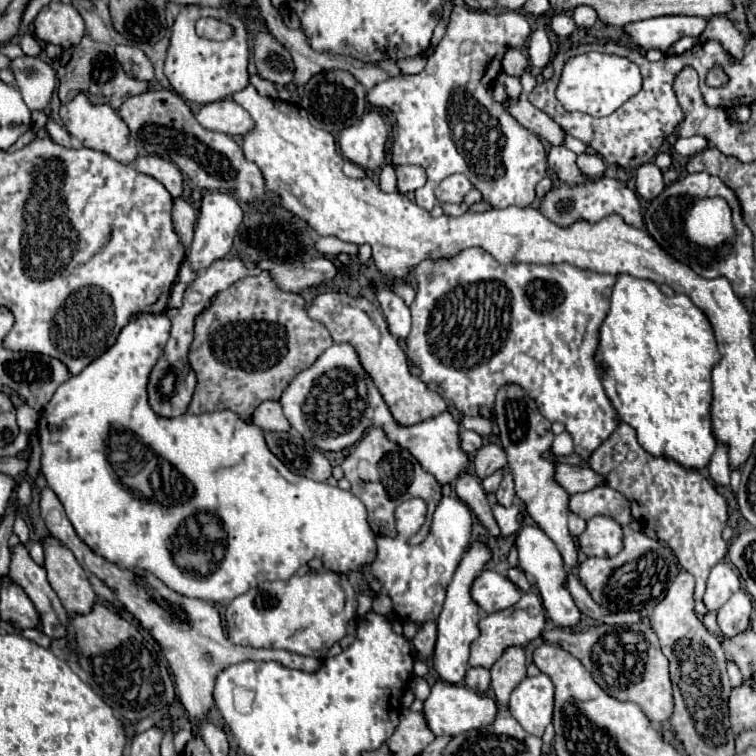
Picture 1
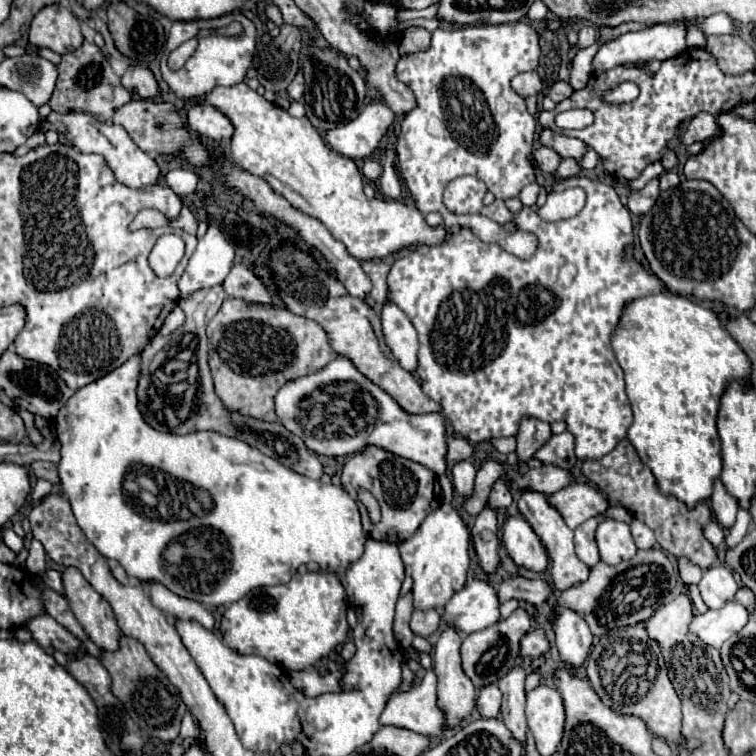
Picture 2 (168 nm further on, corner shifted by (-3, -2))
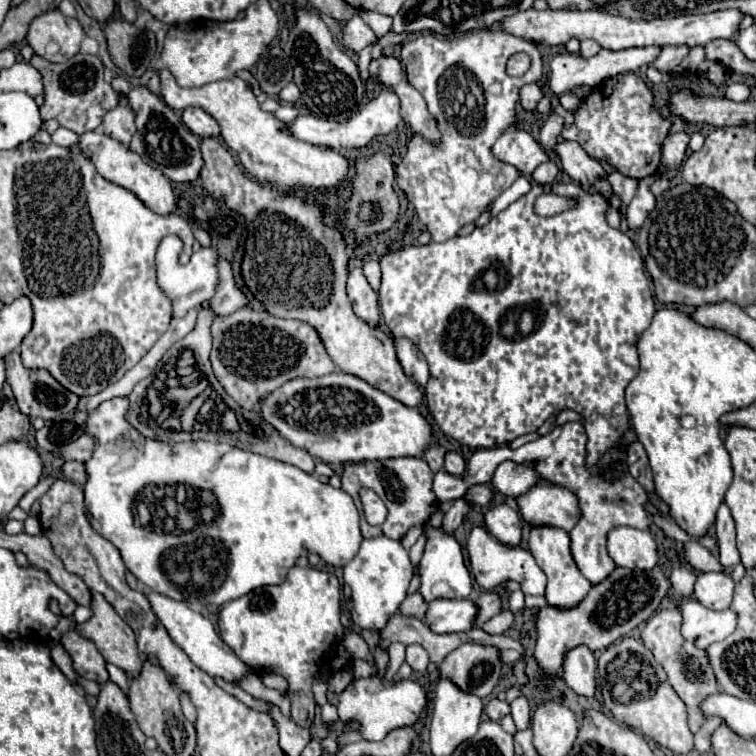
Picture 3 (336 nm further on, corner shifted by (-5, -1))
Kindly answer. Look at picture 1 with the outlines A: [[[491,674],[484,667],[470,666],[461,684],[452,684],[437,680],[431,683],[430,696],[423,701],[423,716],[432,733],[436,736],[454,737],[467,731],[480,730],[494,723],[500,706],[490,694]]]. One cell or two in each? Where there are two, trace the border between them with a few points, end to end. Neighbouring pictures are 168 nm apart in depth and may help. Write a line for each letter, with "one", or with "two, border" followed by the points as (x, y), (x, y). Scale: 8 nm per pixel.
A: two, border (462, 683), (476, 691), (489, 693)

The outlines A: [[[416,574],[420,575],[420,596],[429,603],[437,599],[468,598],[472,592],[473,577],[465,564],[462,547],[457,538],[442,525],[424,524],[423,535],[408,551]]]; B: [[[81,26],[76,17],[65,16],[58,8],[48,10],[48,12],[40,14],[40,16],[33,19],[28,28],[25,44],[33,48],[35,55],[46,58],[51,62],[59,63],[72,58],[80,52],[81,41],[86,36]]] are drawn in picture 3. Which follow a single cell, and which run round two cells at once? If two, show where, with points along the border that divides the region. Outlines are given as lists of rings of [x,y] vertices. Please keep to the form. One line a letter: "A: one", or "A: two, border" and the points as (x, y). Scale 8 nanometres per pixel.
A: two, border (424, 534), (423, 551), (416, 570)
B: one

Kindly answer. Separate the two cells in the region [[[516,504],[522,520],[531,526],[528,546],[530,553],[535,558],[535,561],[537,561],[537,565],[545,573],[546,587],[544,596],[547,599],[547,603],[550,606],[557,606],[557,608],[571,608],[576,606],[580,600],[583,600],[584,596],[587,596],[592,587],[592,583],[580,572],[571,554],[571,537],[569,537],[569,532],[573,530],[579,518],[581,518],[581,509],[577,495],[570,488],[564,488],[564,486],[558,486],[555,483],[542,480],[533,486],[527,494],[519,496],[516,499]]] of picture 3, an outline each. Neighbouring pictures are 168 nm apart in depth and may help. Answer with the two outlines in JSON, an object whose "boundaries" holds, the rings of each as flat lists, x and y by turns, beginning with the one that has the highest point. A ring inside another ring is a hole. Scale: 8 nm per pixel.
{"boundaries":[[[544,480,519,496,516,504,522,520,531,527,550,525,570,532,581,518,577,495,570,488]],[[535,525,529,532,529,550,537,561,537,565,546,576,544,596,550,606,571,608,579,604,587,596,592,583,580,572,571,554,571,537,563,528,550,525]]]}

